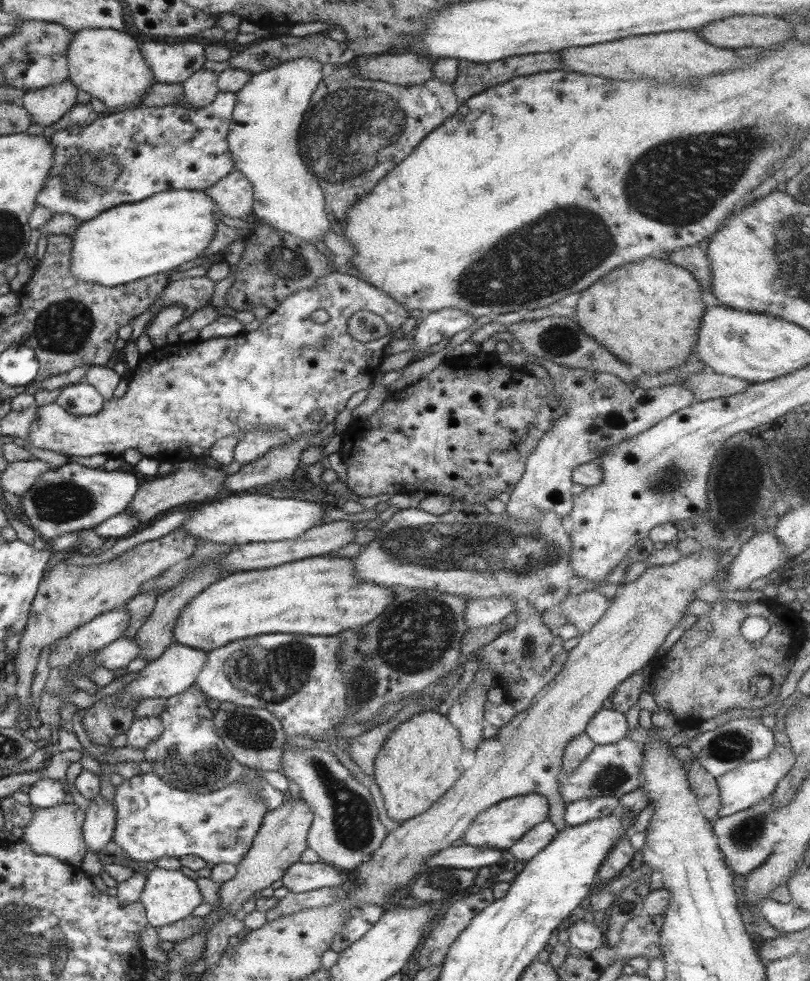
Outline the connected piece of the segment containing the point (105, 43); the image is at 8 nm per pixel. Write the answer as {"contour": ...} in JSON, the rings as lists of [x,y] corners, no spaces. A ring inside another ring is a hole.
{"contour":[[[84,28],[73,33],[73,40],[67,48],[69,78],[78,90],[102,100],[108,108],[143,106],[143,96],[149,93],[151,85],[157,82],[150,72],[138,42],[126,31],[112,28]]]}

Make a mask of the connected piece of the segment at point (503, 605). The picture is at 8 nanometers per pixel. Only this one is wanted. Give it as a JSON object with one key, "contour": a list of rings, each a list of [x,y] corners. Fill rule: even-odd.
{"contour":[[[509,598],[470,599],[465,604],[465,623],[468,629],[496,626],[512,611],[513,602]]]}

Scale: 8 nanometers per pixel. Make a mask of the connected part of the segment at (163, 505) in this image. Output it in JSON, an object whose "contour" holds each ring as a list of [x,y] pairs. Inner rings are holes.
{"contour":[[[186,464],[170,473],[167,477],[152,480],[145,479],[140,481],[136,496],[132,499],[128,511],[130,511],[140,522],[148,522],[156,518],[158,514],[188,504],[188,502],[208,502],[214,500],[222,490],[227,474],[221,471],[221,468],[212,468],[207,465]]]}

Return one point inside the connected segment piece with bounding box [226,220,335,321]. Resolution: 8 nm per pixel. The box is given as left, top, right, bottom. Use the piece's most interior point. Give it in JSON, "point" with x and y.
{"point":[264,278]}

